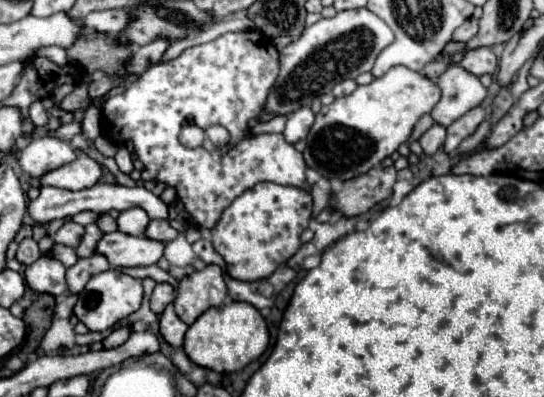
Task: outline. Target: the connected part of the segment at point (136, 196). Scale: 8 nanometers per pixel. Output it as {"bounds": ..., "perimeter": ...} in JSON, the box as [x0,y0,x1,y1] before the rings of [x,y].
{"bounds":[29,182,169,224],"perimeter":[[[97,182],[95,186],[91,188],[85,188],[85,190],[77,190],[77,192],[71,192],[71,190],[59,190],[59,188],[41,188],[41,194],[31,200],[29,204],[29,216],[37,222],[37,224],[49,224],[51,220],[57,220],[57,218],[73,218],[75,214],[83,212],[83,210],[93,210],[97,214],[101,212],[109,212],[109,210],[129,210],[129,208],[143,208],[151,220],[155,218],[167,218],[169,216],[169,204],[161,200],[161,196],[153,194],[151,190],[147,190],[145,186],[133,186],[133,188],[127,188],[127,186],[121,186],[121,184],[105,184],[105,182]]]}

